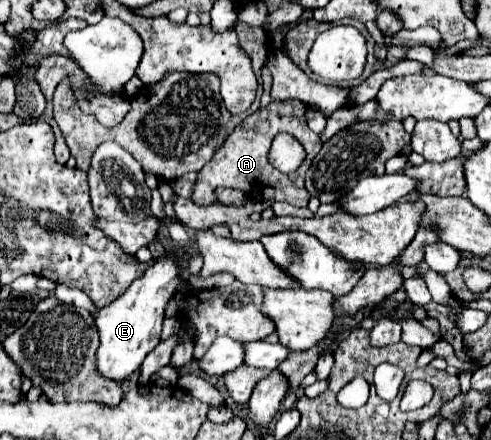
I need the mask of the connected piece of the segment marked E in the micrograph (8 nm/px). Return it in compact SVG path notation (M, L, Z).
M165 254L155 258L155 262L143 272L143 276L133 280L133 284L125 290L125 294L121 294L115 302L111 302L101 310L95 310L95 304L81 290L63 284L55 288L55 296L61 302L75 304L89 312L95 312L95 324L101 336L101 346L97 350L99 374L113 380L125 380L131 376L131 372L135 372L141 366L145 356L159 344L165 308L169 300L175 296L177 288L183 284L181 272L185 270L185 264L187 264L185 256L177 256L177 254Z

